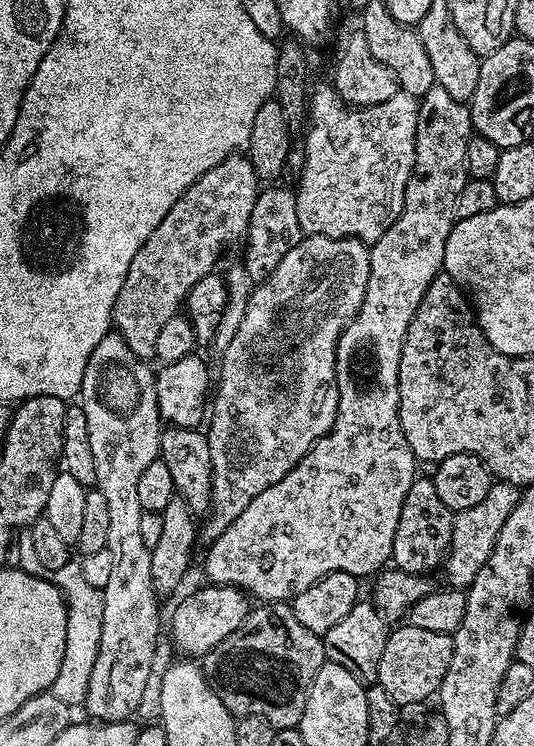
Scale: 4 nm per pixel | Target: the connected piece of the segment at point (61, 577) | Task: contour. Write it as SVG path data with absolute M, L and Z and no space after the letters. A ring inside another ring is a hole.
M70 562L62 566L62 570L54 573L54 583L64 595L64 603L68 606L66 618L66 650L62 654L62 670L58 670L58 678L54 678L51 692L54 698L66 702L69 706L83 705L90 684L90 670L94 670L94 662L98 658L98 642L102 638L102 606L104 594L101 589L90 586L86 576L82 574L82 563Z

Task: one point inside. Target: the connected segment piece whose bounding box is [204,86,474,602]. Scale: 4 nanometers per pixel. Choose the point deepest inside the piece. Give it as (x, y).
(336, 511)

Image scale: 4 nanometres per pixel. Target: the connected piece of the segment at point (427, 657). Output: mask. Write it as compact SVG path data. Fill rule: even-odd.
M407 622L396 627L389 631L386 638L382 659L378 662L376 684L390 694L397 706L420 704L431 696L433 699L439 693L442 678L446 678L446 670L450 670L452 637L434 630L422 630Z

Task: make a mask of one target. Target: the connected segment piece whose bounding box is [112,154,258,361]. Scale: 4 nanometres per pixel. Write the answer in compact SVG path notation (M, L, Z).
M247 155L228 156L195 180L178 202L170 206L170 214L154 226L150 238L142 242L138 254L134 254L134 262L130 262L130 270L126 270L126 282L122 282L122 290L118 290L116 305L112 307L115 331L139 360L151 361L155 357L162 326L181 311L194 282L206 278L206 274L217 267L216 259L227 244L236 239L237 243L247 233L250 210L254 210L257 195L256 171Z

